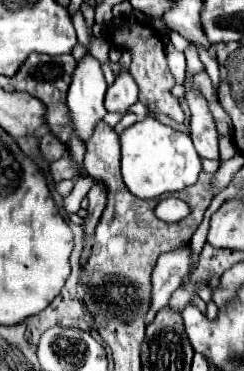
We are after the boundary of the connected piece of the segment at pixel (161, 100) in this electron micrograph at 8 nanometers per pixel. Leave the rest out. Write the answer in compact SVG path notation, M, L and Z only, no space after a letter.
M125 20L113 26L113 44L119 48L129 48L133 52L133 62L131 62L131 76L135 78L139 86L139 102L143 102L151 114L167 114L175 122L183 122L183 110L177 102L175 96L171 96L171 88L175 84L173 74L169 72L167 58L165 58L165 46L163 38L159 36L157 30L153 30L149 24L139 24L135 20Z

